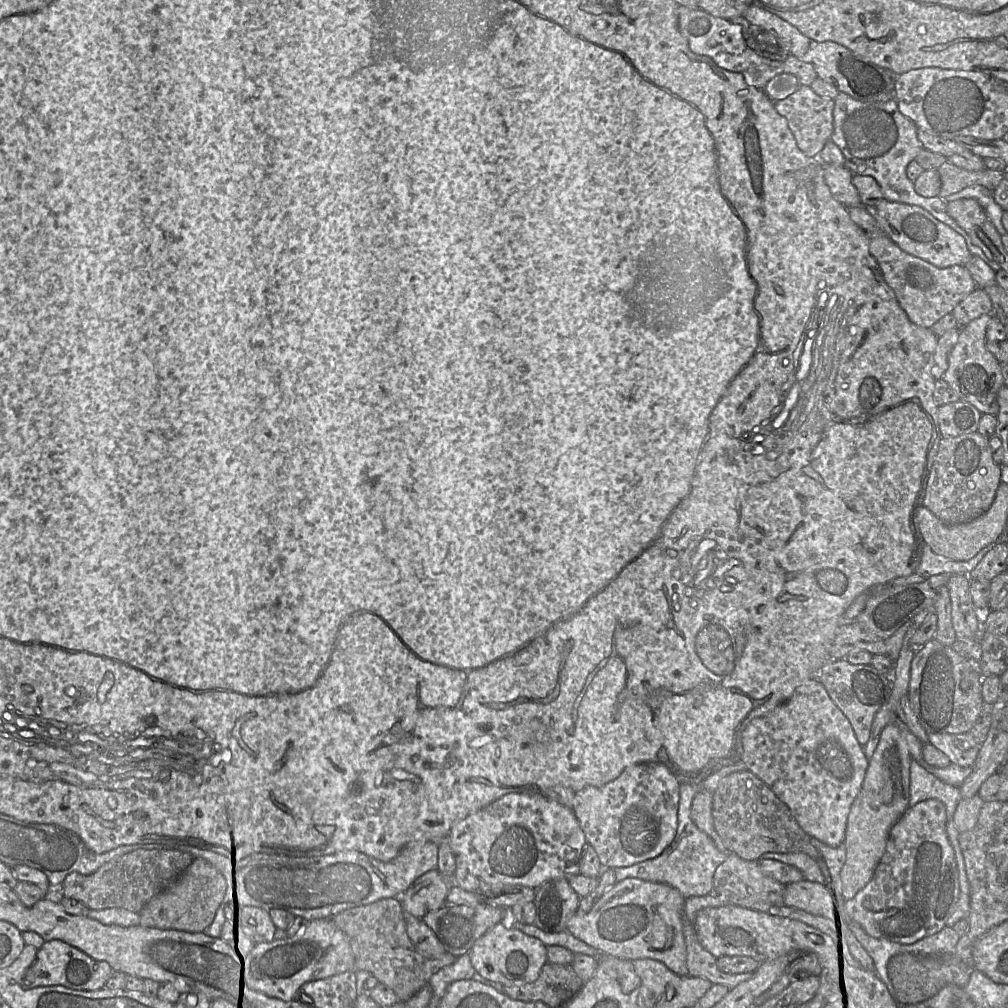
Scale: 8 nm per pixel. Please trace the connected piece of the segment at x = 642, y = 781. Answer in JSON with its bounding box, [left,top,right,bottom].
[573,762,680,868]

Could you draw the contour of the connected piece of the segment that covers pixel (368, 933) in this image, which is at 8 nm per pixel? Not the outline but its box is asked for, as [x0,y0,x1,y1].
[329,898,457,1002]

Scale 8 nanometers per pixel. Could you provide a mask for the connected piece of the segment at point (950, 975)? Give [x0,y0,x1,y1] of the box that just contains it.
[889,951,973,1006]

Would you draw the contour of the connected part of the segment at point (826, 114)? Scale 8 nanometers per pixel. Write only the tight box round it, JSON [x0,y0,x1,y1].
[774,85,834,158]

